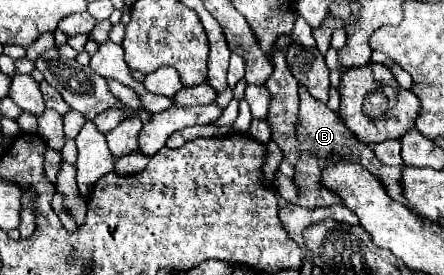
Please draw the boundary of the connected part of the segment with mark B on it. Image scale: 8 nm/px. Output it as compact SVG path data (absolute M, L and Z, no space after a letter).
M300 86L300 122L298 122L296 132L298 132L298 140L300 140L300 152L302 152L298 164L294 166L296 168L294 182L300 186L300 198L298 198L300 206L318 208L318 206L342 204L342 198L338 196L338 192L326 188L320 182L322 172L324 172L328 162L356 162L356 164L362 164L370 174L374 174L382 182L382 186L386 188L386 192L388 192L388 196L392 200L398 200L398 202L406 204L406 198L402 196L402 168L406 168L406 166L404 164L400 164L400 166L384 166L376 158L372 148L368 144L360 142L354 136L354 132L350 132L346 128L342 118L336 112L332 112L326 104L312 98L304 86Z

